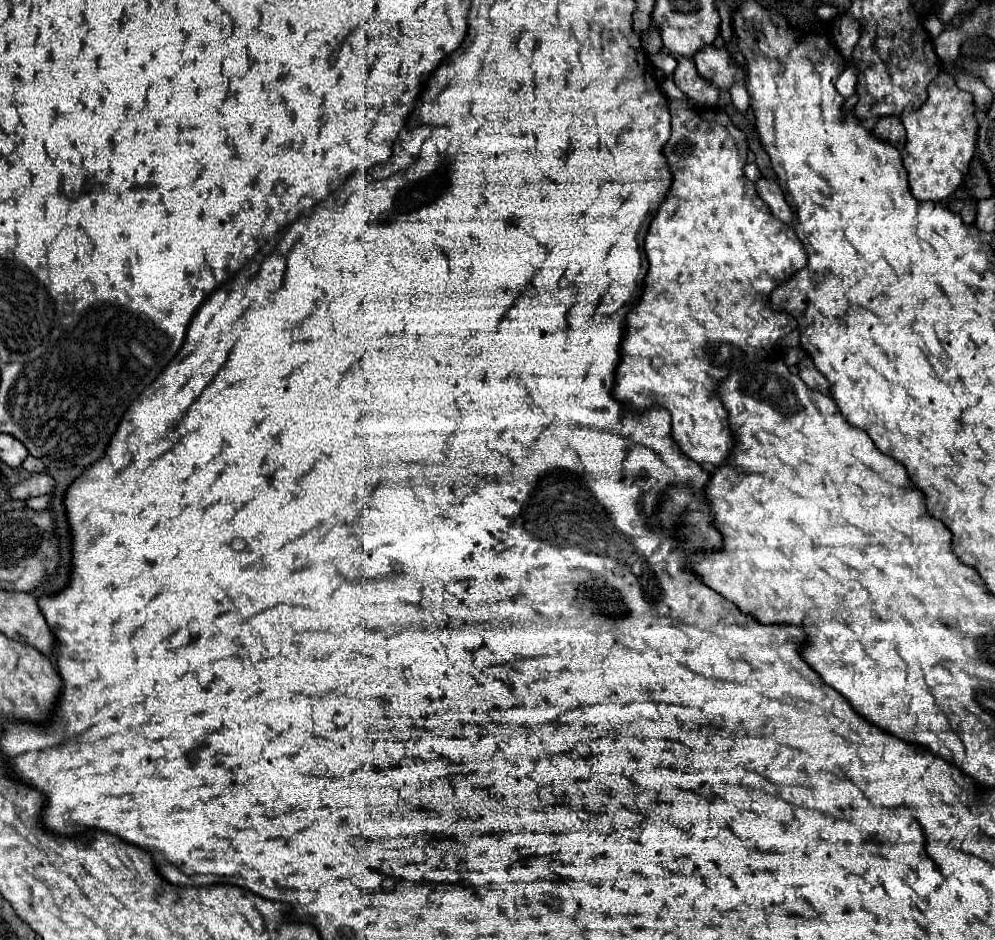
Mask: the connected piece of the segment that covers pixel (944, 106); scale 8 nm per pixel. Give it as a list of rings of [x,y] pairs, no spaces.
[[[937,76],[929,84],[929,98],[919,110],[905,110],[901,114],[901,122],[906,131],[903,165],[909,174],[909,188],[917,200],[941,200],[947,198],[965,178],[969,162],[975,152],[977,140],[977,120],[973,108],[973,96],[955,86],[953,76]]]

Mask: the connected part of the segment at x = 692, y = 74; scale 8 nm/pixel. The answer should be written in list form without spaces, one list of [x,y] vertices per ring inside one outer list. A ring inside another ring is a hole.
[[[679,58],[677,60],[677,70],[675,70],[675,84],[693,100],[697,106],[715,106],[719,100],[719,90],[715,84],[709,84],[703,76],[699,76],[695,64],[689,58]]]

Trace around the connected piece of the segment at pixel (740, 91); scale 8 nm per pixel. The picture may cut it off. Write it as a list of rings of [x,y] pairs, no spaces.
[[[735,82],[731,88],[731,100],[733,100],[733,106],[739,110],[739,112],[747,112],[749,108],[749,94],[747,94],[747,88],[743,82]]]

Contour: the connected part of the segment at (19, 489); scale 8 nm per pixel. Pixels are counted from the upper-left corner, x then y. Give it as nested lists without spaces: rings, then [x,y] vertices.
[[[33,474],[29,480],[23,480],[19,484],[9,486],[9,496],[13,500],[27,500],[31,496],[41,496],[49,494],[55,486],[55,480],[47,474]]]

